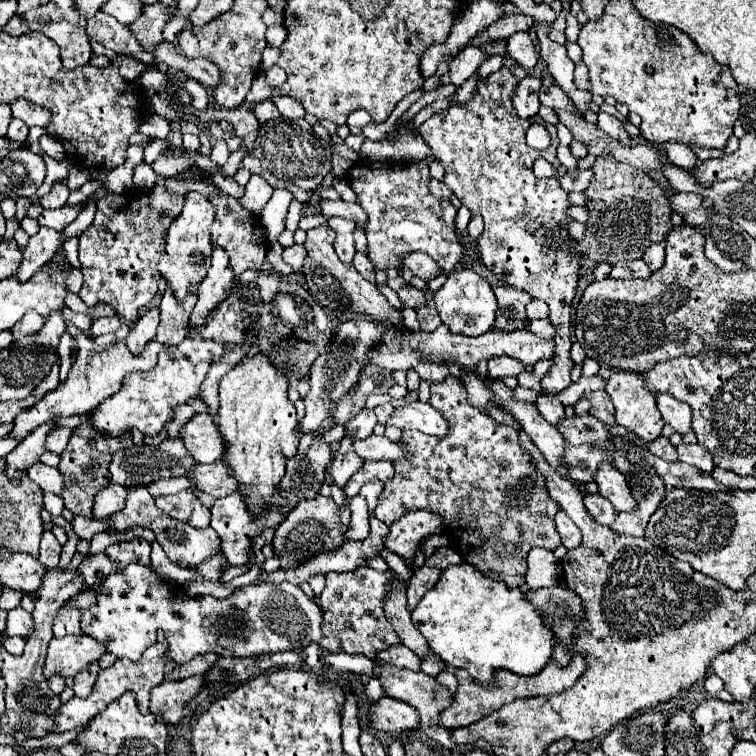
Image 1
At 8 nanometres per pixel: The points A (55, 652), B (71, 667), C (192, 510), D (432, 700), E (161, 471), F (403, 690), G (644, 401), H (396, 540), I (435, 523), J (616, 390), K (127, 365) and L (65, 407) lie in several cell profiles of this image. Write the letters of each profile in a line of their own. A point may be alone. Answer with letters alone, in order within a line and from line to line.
A B
C
D F
E
G J
H I
K L

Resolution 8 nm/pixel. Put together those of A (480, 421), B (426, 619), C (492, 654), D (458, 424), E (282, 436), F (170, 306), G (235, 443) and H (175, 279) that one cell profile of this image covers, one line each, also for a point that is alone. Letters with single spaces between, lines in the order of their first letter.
A D
B C
E G
F
H

